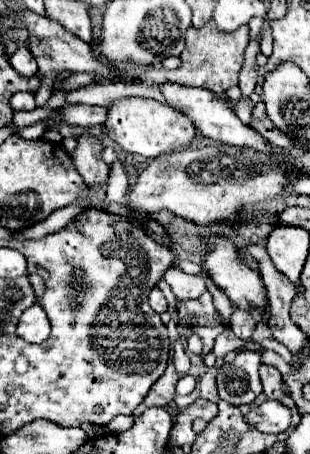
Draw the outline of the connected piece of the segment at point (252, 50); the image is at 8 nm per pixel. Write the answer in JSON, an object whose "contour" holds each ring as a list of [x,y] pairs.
{"contour":[[[254,17],[248,27],[250,27],[250,45],[246,47],[246,61],[240,71],[240,89],[242,97],[250,97],[258,85],[258,75],[256,75],[256,55],[260,53],[260,29],[262,29],[264,17]]]}

